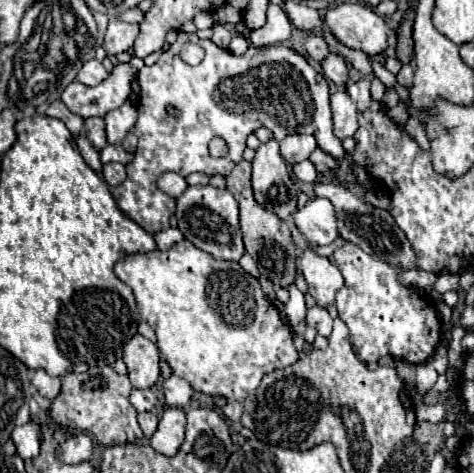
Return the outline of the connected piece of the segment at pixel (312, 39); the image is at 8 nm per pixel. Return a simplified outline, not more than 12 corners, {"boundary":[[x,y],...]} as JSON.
{"boundary":[[310,34],[306,50],[314,62],[330,54],[324,38]]}

